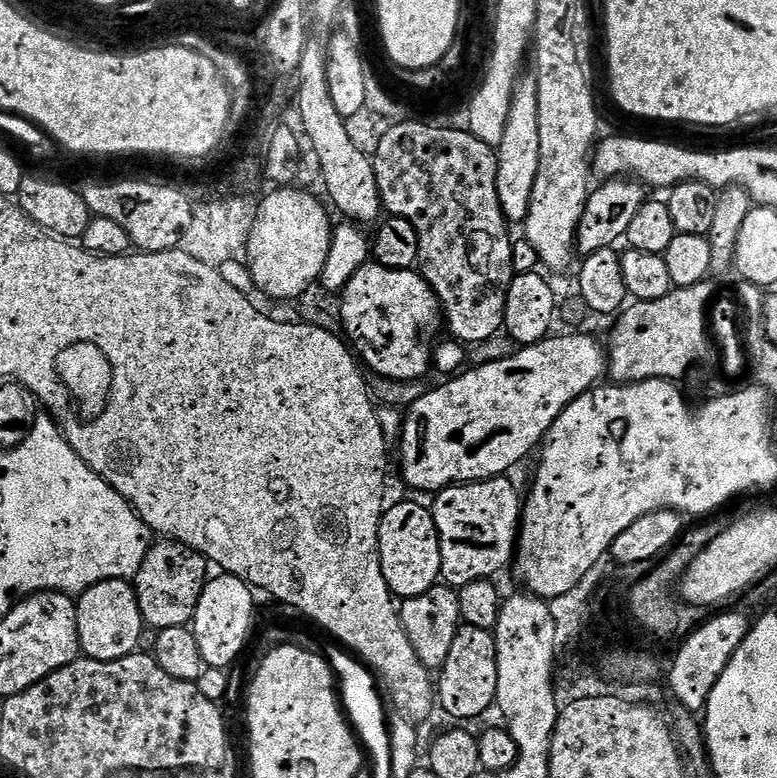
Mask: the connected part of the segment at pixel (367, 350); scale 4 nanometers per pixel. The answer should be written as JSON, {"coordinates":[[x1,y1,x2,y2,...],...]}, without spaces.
{"coordinates":[[375,262,363,264,350,278,339,300,343,331,371,371,396,380,427,377,440,328,442,332,442,305,419,271,394,270]]}

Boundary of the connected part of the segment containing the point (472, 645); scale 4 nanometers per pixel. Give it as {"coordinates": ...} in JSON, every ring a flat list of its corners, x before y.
{"coordinates":[[464,624,458,630,454,638,454,646,450,646,450,654,446,654,446,662,438,669,438,704,448,716,453,716,453,721,476,720,489,707,496,703,496,691,498,690,498,650,496,638,492,632,478,630,478,626]]}

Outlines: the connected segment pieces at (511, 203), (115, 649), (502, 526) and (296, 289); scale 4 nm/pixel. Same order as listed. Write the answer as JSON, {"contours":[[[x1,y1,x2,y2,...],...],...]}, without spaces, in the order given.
{"contours":[[[535,79,519,81,512,95,510,114,502,142,495,145,498,162,498,202,499,211,510,223,523,225,530,210,530,198,534,194,534,178,538,178,538,162,542,137,538,135,538,86]],[[103,580,79,593,76,621,81,653,89,660,117,660,137,651,145,622,135,587,127,580]],[[508,478,495,480,477,480,470,484,458,484,451,488,444,488,435,493,430,511,440,539,440,580,449,588,459,590,470,582,479,580,492,580,503,570,511,565,514,553,518,548,518,533,522,523,522,496,516,493,514,485]],[[277,187,272,190,276,192,259,201,246,261,255,291,289,302,298,301,311,284,319,281,322,266,326,266,326,254,330,254,334,227,325,201,296,187]]]}

